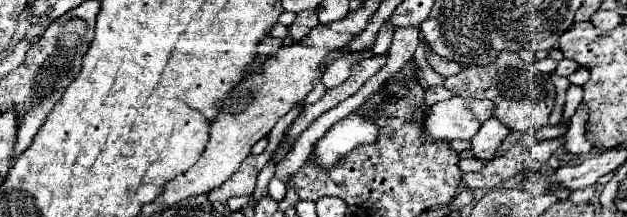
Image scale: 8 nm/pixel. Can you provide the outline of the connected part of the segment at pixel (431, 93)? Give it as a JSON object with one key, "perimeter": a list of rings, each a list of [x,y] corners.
{"perimeter":[[[443,85],[427,87],[427,89],[425,89],[425,99],[423,99],[423,103],[421,103],[421,113],[427,113],[435,103],[445,101],[445,99],[451,99],[451,97],[453,97],[453,93],[451,93],[447,87],[443,87]]]}

